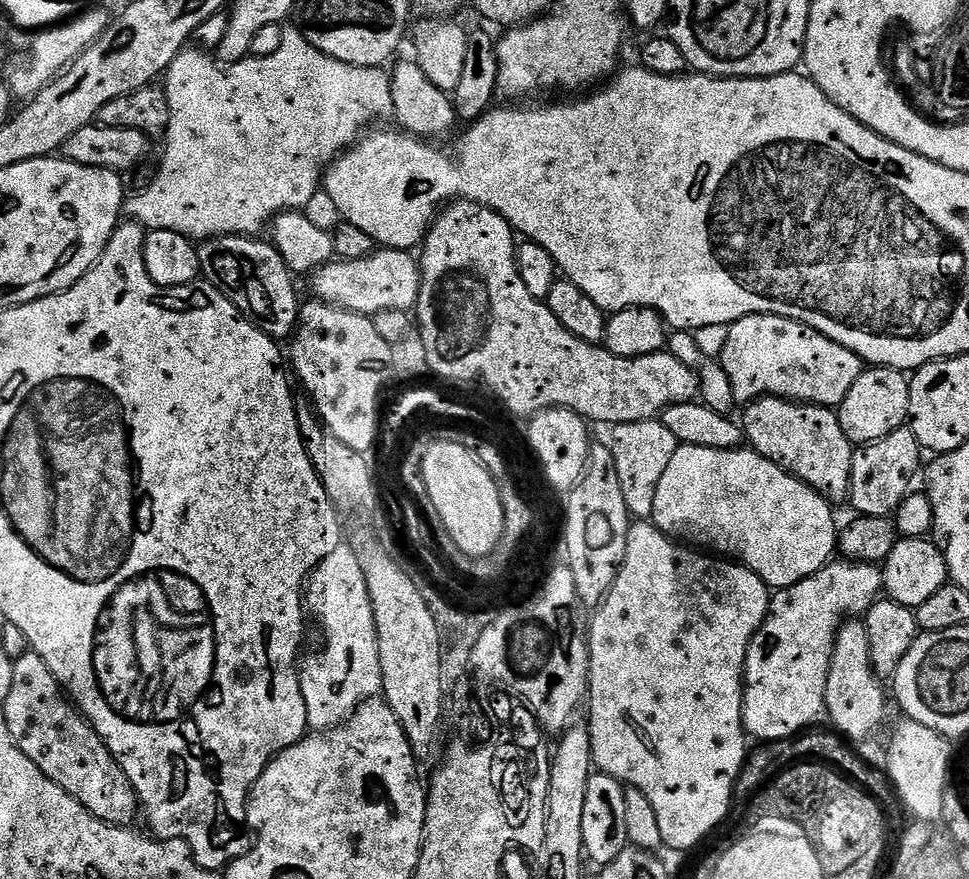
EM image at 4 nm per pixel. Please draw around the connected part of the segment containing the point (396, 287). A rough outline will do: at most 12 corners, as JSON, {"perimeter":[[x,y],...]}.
{"perimeter":[[377,250],[311,273],[311,295],[374,317],[411,313],[420,266]]}

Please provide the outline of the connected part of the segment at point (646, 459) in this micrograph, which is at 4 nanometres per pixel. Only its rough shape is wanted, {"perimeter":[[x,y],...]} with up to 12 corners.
{"perimeter":[[659,419],[618,424],[610,447],[622,498],[651,517],[678,447]]}

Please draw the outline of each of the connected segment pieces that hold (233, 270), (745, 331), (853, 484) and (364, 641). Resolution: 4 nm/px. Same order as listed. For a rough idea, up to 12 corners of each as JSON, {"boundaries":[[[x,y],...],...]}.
{"boundaries":[[[219,236],[203,279],[277,342],[302,300],[275,244]],[[747,316],[718,363],[740,406],[836,410],[866,371],[802,322]],[[908,426],[857,447],[856,514],[893,515],[913,487],[920,443]],[[355,547],[306,581],[324,649],[299,665],[308,722],[338,728],[384,691]]]}

